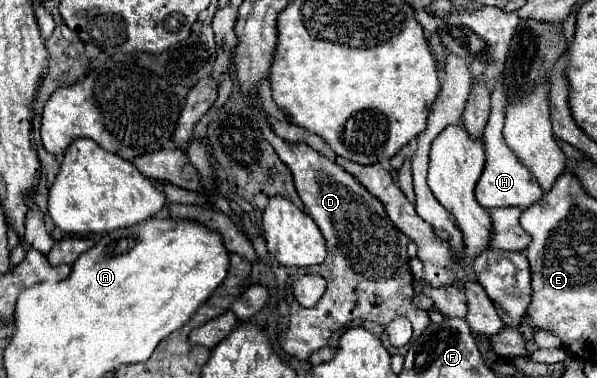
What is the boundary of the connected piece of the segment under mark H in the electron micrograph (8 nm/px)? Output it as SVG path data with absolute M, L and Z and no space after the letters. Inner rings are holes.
M503 78L495 82L495 88L491 92L491 116L487 120L485 132L483 132L483 142L487 150L487 162L485 170L475 186L475 198L483 208L499 208L499 206L519 206L519 208L529 208L533 202L537 202L543 196L543 190L539 188L535 176L529 172L529 168L517 160L515 152L507 146L503 138L503 122L505 122L505 88L503 88Z

